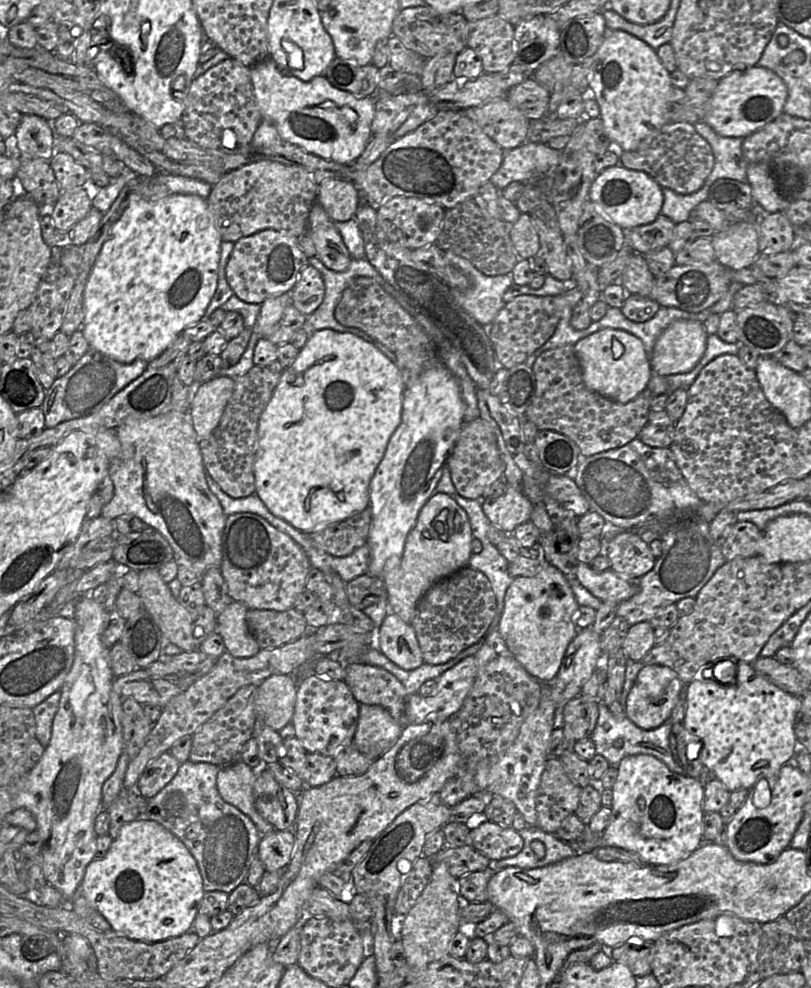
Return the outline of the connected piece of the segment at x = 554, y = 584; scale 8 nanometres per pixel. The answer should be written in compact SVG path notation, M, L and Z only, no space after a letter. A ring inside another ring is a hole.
M546 561L535 576L515 577L508 587L497 629L515 659L538 681L551 683L555 679L566 649L579 630L575 624L579 606L568 579Z

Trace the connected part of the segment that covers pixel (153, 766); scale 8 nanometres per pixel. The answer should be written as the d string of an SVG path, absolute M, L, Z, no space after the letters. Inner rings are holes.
M169 751L155 758L137 782L139 793L146 799L155 796L175 777L180 765Z

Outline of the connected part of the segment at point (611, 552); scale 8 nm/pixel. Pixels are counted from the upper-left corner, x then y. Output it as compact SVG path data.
M621 531L605 543L604 553L610 560L610 569L624 578L639 579L655 565L649 544L634 531Z

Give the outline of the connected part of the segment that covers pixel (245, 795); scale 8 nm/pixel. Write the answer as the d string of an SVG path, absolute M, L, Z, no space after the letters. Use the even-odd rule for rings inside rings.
M241 761L220 767L217 775L217 788L222 799L246 814L256 825L261 835L275 828L257 811L253 789L258 769L252 769Z

